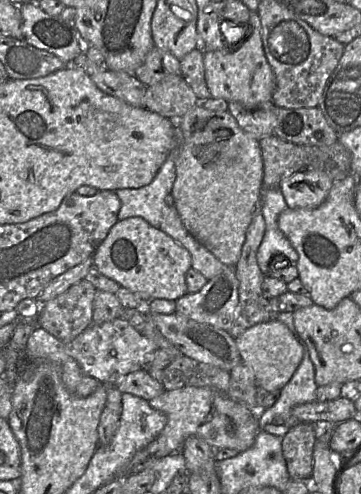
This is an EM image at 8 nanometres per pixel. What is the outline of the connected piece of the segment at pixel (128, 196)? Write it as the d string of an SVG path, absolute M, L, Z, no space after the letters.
M178 134L177 140L177 146L168 155L151 183L141 188L114 191L121 201L119 220L137 216L145 219L152 226L160 228L164 209L168 206L167 196L171 194L176 180L175 162L179 154Z

